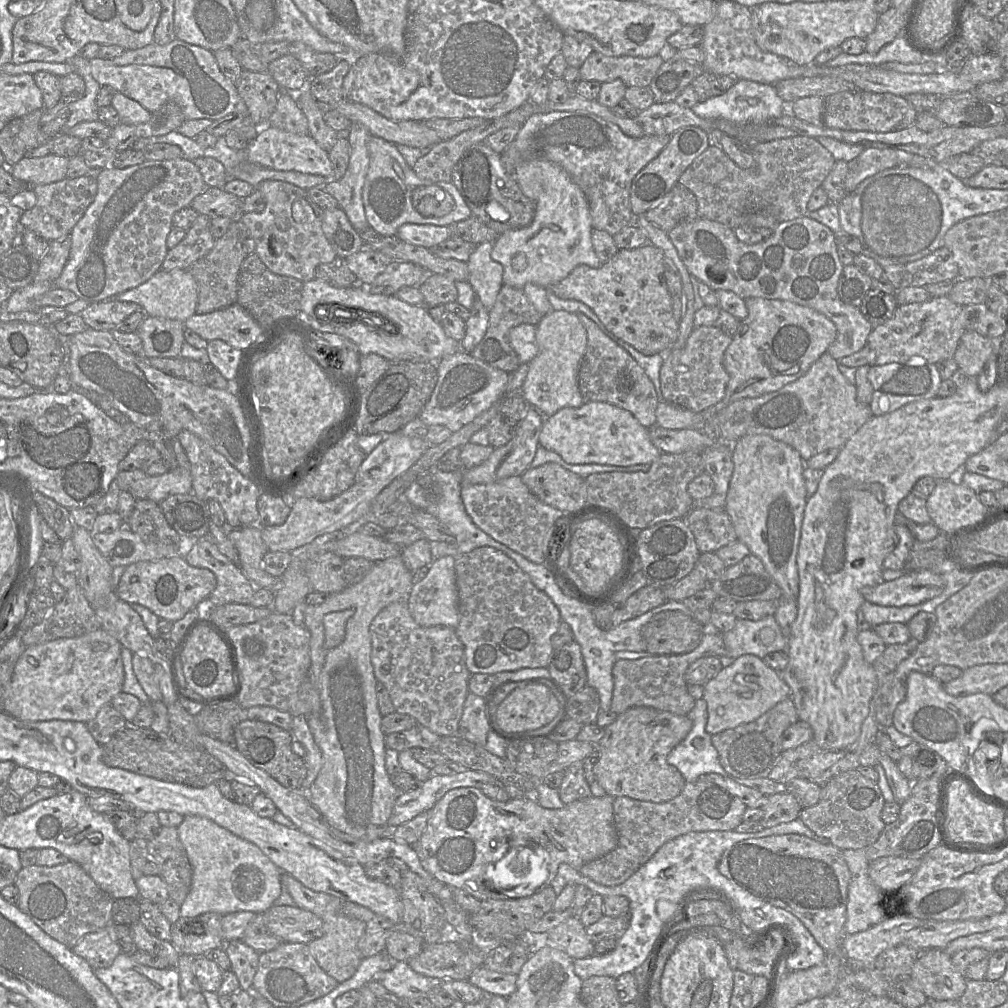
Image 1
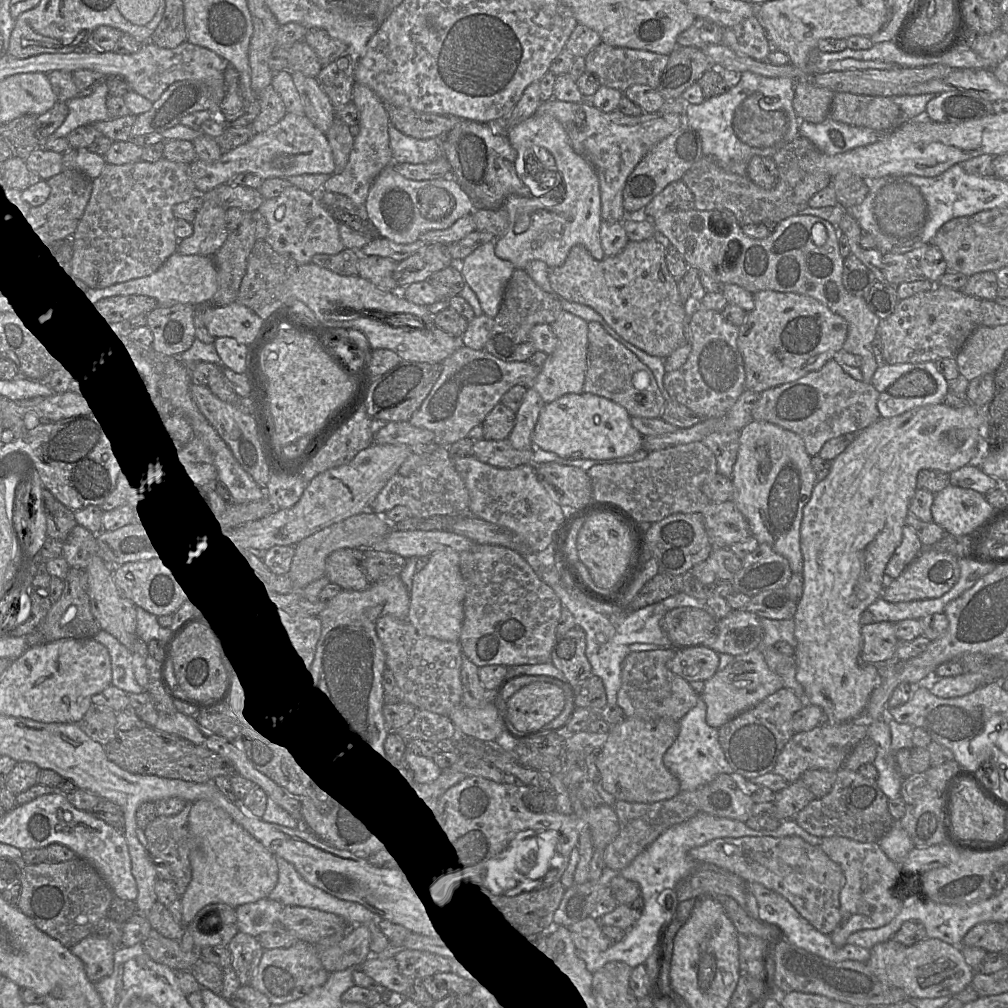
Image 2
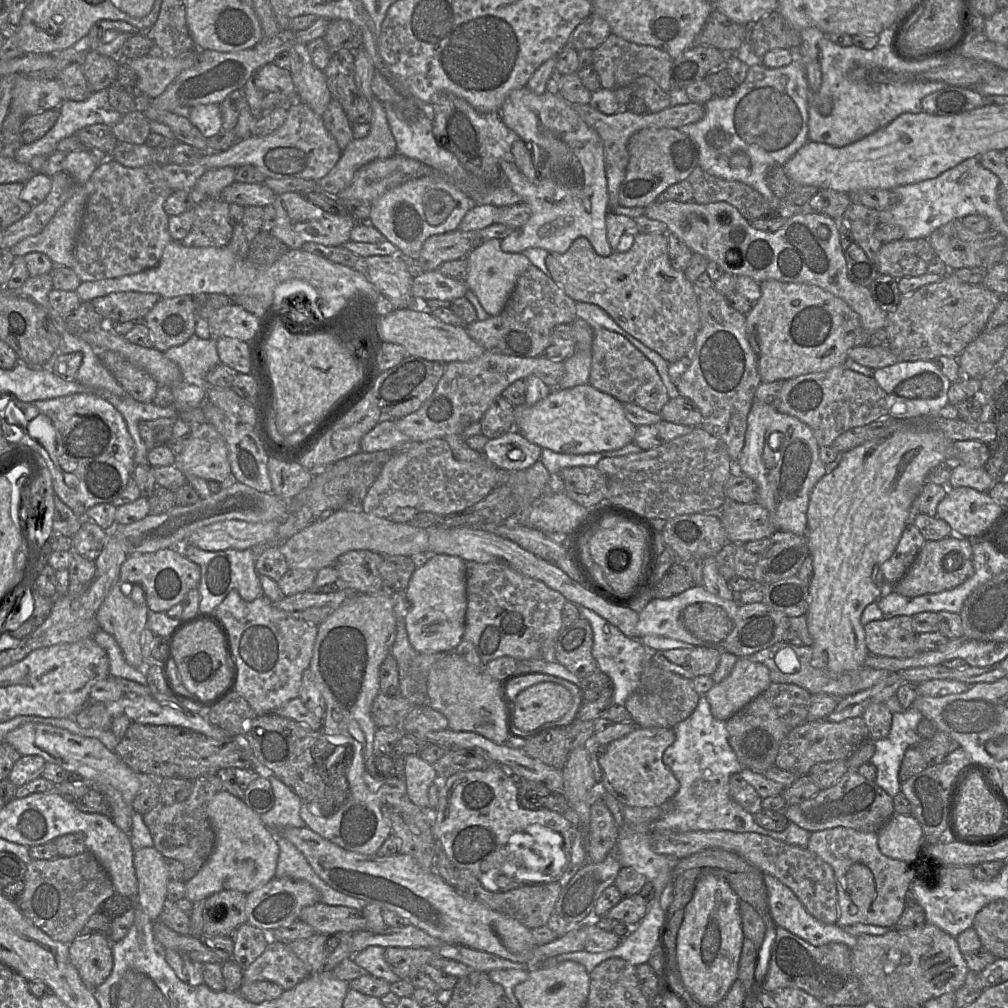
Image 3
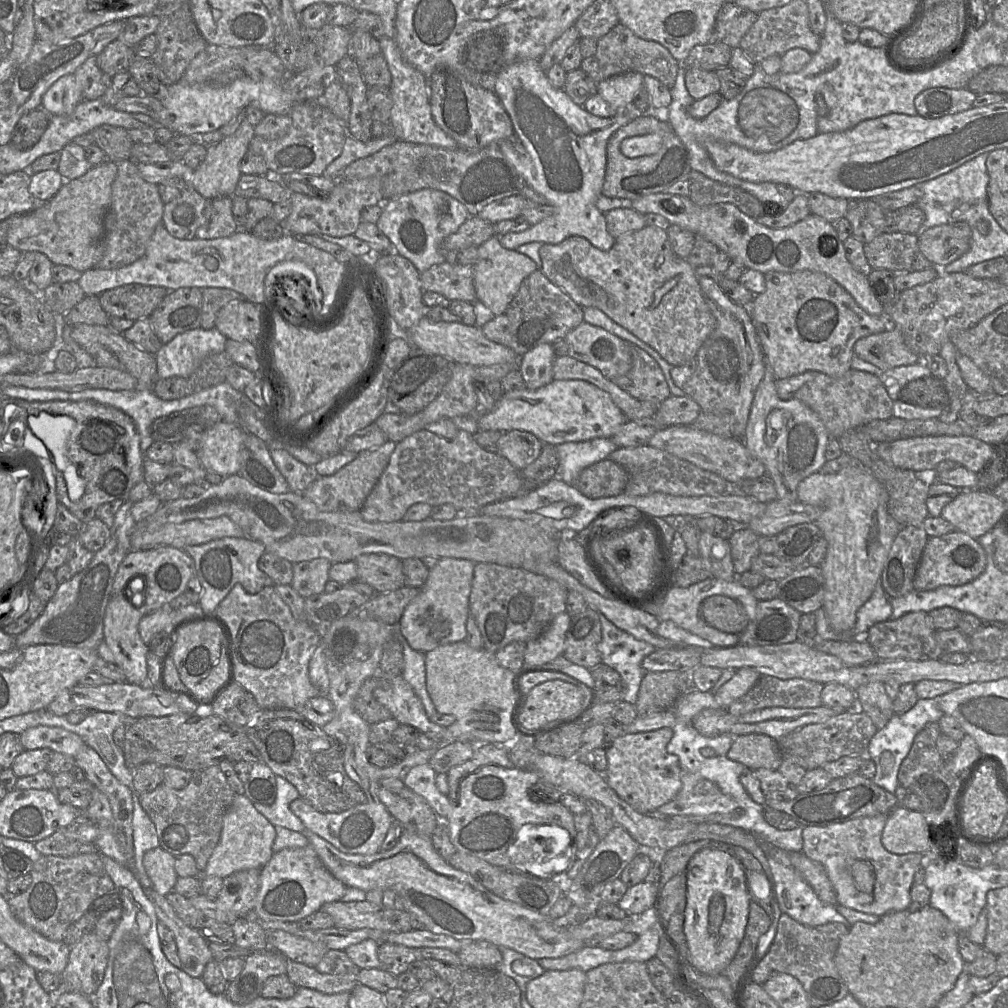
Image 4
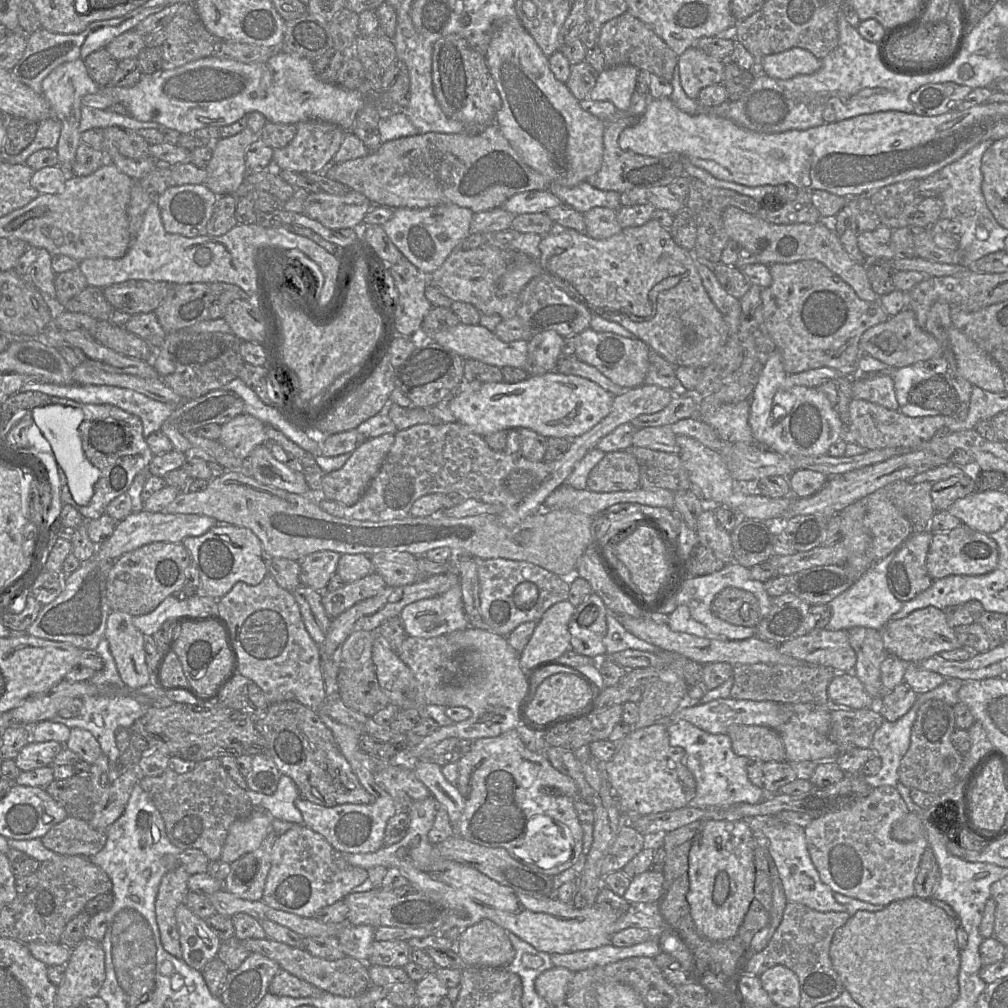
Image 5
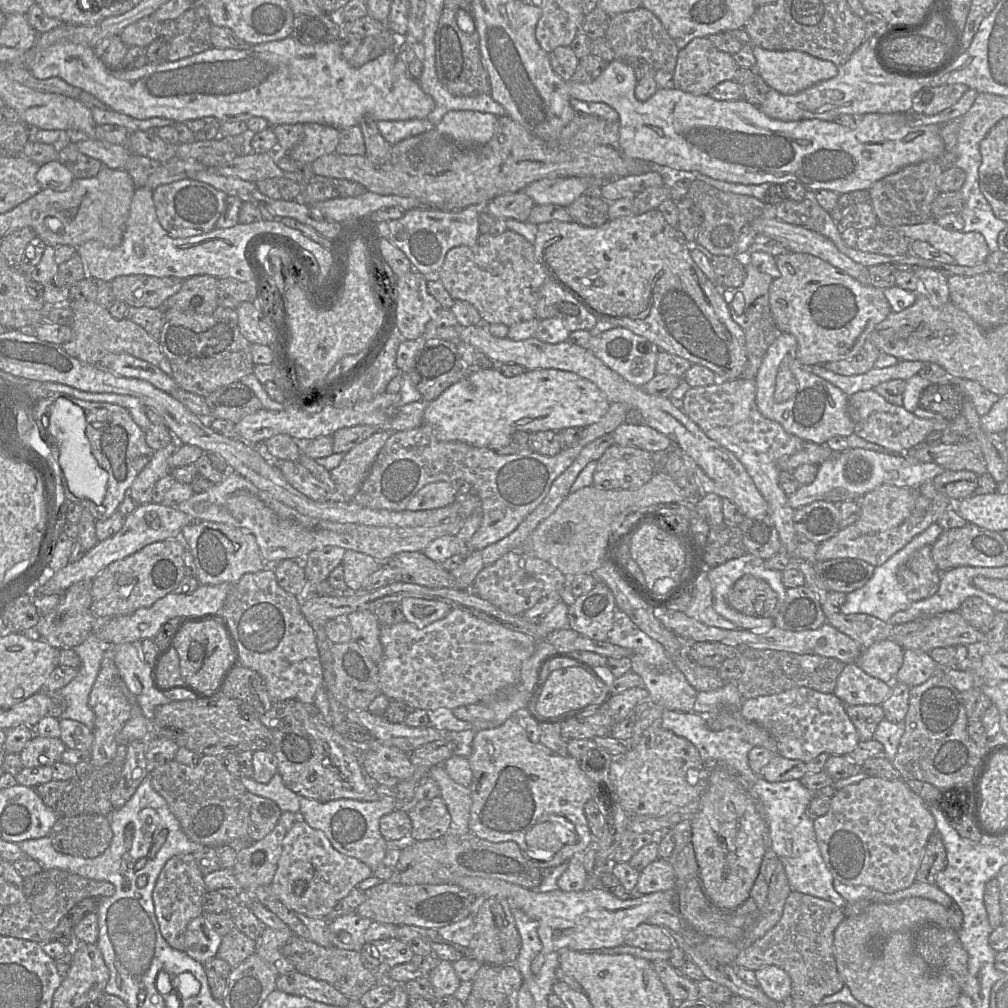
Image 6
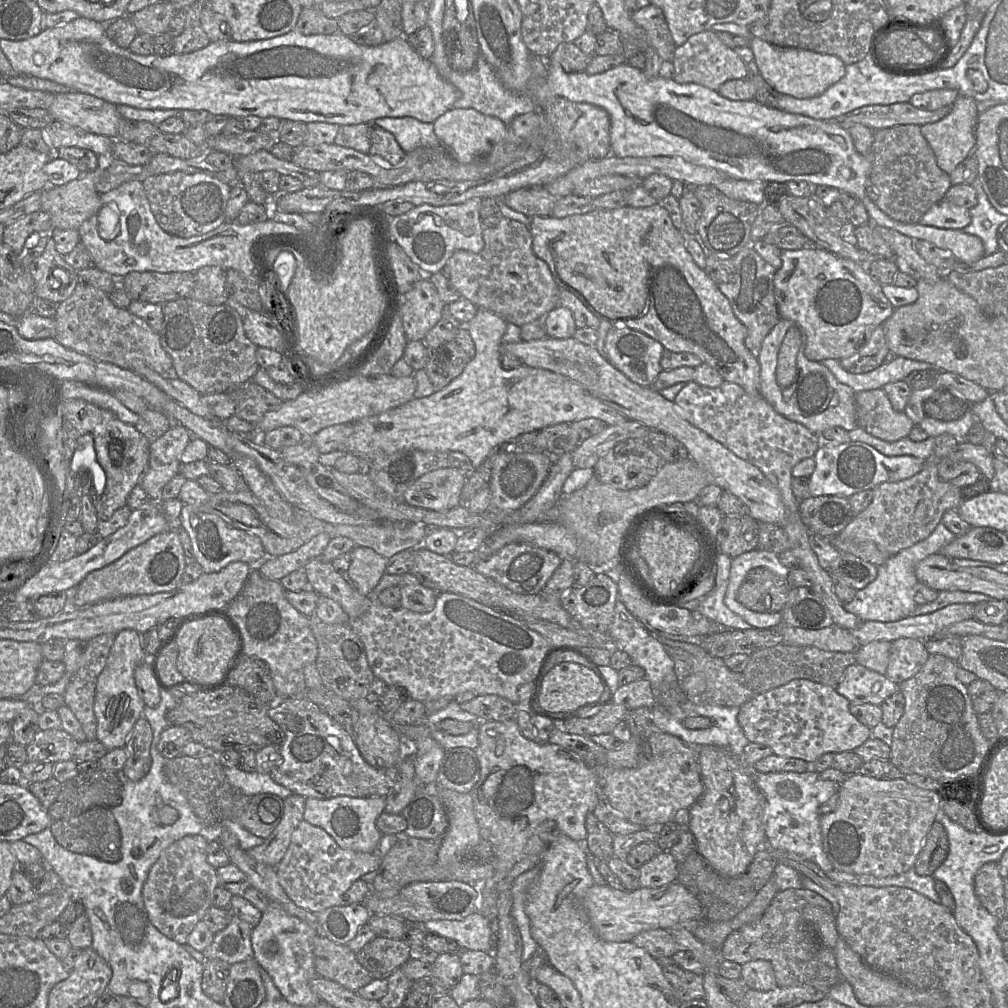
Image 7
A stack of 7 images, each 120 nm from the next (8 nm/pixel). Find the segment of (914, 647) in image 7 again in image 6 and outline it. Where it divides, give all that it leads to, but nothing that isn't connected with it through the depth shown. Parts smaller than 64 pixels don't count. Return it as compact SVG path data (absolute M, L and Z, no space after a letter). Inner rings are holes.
M904 650L903 664L894 681L909 687L918 686L927 681L939 666L926 652Z

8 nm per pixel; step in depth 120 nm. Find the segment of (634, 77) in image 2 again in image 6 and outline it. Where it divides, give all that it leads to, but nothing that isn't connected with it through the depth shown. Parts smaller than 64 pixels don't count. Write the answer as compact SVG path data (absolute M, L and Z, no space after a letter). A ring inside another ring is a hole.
M639 7L636 10L611 16L605 38L610 44L616 60L645 60L652 69L665 70L673 74L679 49L658 17L650 10Z

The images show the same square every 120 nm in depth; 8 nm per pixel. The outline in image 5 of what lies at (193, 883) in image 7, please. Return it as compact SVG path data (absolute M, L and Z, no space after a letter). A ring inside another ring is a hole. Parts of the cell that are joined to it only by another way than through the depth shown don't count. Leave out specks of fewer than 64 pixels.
M180 864L174 869L166 872L161 879L155 903L156 920L160 930L162 946L169 954L179 959L182 959L182 950L180 946L179 931L175 912L179 905L184 904L184 900L189 893L187 884L189 877L190 875Z

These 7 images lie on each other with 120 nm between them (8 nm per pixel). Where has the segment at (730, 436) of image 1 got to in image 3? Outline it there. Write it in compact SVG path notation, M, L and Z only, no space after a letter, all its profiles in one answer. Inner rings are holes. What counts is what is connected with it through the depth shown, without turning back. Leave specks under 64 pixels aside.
M837 366L825 372L809 373L784 380L771 404L778 412L796 417L808 425L819 447L823 447L831 446L840 434L887 415L885 397L886 393L873 377Z

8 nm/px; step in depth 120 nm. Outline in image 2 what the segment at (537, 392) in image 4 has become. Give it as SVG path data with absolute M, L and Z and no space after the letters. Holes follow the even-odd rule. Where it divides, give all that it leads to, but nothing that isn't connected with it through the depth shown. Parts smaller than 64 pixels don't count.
M587 392L581 394L565 394L553 402L546 403L539 414L531 440L534 448L553 452L558 456L569 460L612 459L628 456L643 449L643 436L633 427L631 416L627 410L605 397Z

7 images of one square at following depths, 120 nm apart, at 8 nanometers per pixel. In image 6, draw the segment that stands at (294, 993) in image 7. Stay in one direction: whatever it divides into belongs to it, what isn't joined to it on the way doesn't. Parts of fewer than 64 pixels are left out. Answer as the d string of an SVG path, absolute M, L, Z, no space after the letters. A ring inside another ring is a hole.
M266 927L255 939L255 953L273 967L278 975L296 971L282 954L283 946L292 936L293 932L289 927L283 929Z

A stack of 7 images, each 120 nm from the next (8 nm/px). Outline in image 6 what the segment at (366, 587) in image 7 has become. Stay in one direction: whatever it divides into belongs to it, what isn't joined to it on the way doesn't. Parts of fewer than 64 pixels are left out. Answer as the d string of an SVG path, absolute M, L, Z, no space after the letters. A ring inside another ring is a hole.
M346 550L341 565L344 572L344 581L351 593L359 592L364 581L379 567L373 557L361 552Z

